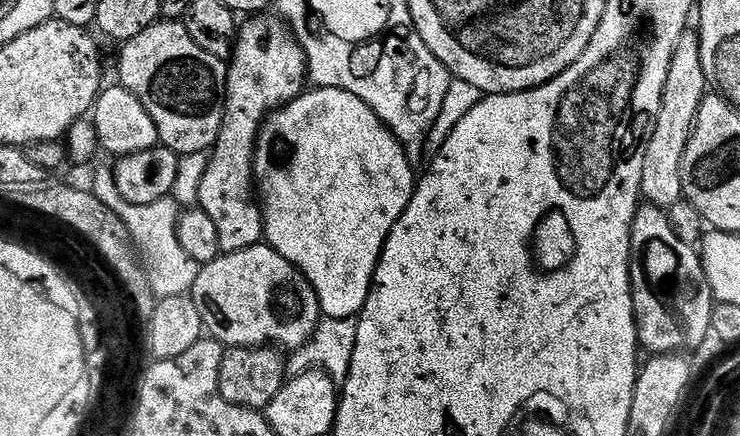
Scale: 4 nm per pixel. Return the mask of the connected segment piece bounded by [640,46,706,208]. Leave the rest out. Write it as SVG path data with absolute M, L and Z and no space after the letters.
M692 46L685 47L676 53L672 59L672 69L668 75L668 85L662 98L662 106L659 114L656 115L656 123L653 124L651 133L644 145L644 165L642 166L642 182L640 191L645 201L649 200L656 208L672 208L676 203L682 200L682 182L680 181L680 163L682 154L688 145L688 138L692 131L692 125L696 118L696 112L700 109L700 101L706 95L704 89L704 72L705 65L700 63L700 49Z

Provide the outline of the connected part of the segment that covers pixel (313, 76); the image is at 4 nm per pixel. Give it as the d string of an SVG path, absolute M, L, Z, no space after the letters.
M412 27L396 46L358 46L358 40L346 40L332 30L320 34L320 40L322 46L330 42L330 50L306 57L311 83L317 88L340 88L365 100L384 127L403 144L409 161L416 162L450 86L450 76L422 76L422 52L428 47L418 30Z

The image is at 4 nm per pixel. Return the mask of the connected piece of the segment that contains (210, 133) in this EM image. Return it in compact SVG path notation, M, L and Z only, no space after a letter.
M172 18L161 19L141 27L139 32L123 41L119 83L131 90L138 102L142 102L156 127L156 139L163 147L181 157L194 155L195 152L204 154L215 145L224 125L228 101L228 64L198 46L183 23Z

